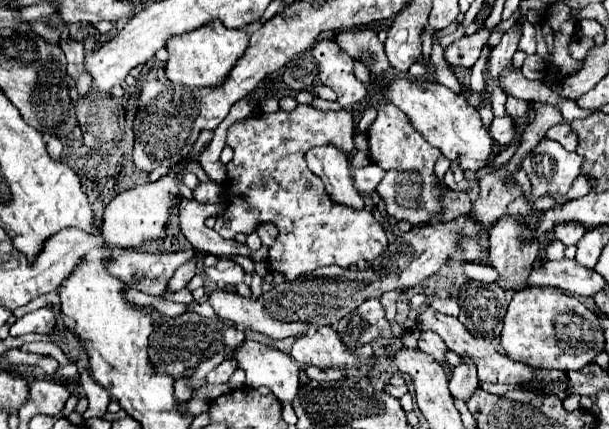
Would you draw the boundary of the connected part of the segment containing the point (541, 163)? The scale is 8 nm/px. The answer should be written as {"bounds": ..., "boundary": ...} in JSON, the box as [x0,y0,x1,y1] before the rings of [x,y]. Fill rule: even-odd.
{"bounds":[522,137,582,197],"boundary":[[[544,137],[522,159],[522,169],[526,169],[536,197],[544,193],[564,195],[580,175],[582,161],[578,153],[566,151],[560,143]]]}

